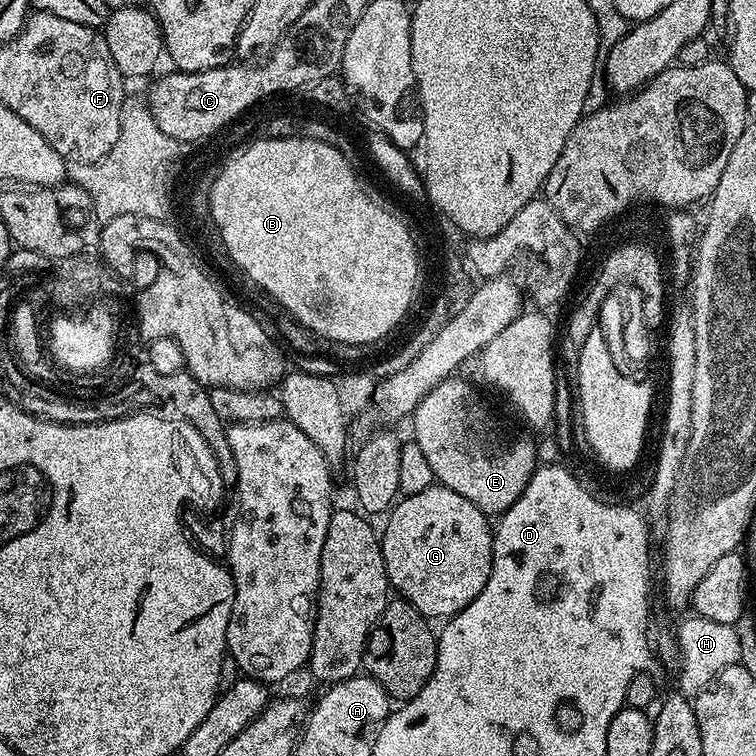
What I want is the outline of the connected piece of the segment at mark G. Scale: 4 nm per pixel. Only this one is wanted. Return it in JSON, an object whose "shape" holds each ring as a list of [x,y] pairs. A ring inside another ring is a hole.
{"shape":[[[433,486],[422,490],[422,494],[410,494],[397,499],[394,507],[387,513],[388,525],[380,536],[380,549],[386,566],[388,583],[398,591],[399,599],[406,600],[424,615],[457,616],[478,594],[482,594],[482,586],[490,578],[492,569],[492,533],[493,525],[474,502],[466,502],[462,494],[454,494],[454,490],[443,486]]]}

